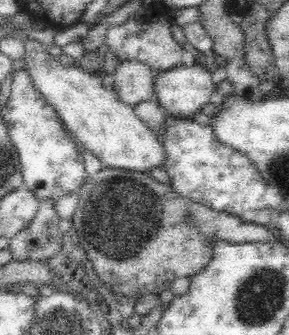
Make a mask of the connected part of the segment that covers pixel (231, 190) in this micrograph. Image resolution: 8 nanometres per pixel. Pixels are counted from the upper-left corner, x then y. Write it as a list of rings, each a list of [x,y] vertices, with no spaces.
[[[167,114],[164,117],[164,133],[152,129],[165,151],[165,163],[161,168],[171,180],[171,189],[181,197],[205,205],[216,212],[238,216],[245,223],[255,224],[259,210],[264,209],[267,184],[257,173],[248,157],[223,145],[216,139],[212,127],[202,125],[192,118],[180,118]]]

